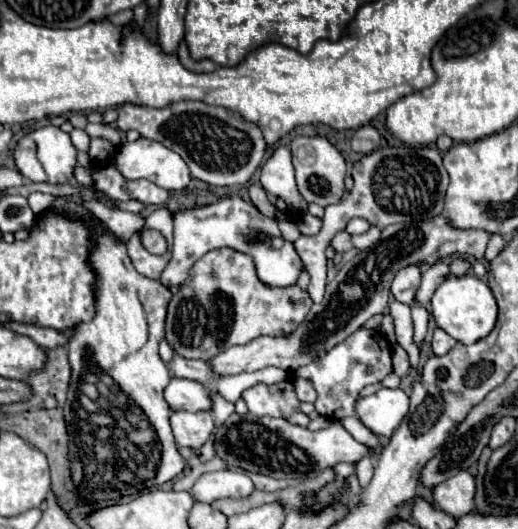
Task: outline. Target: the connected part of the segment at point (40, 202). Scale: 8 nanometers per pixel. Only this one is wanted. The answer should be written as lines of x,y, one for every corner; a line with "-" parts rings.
38,192
38,194
31,194
29,200
31,209
36,215
38,215
53,203
55,197
51,194

